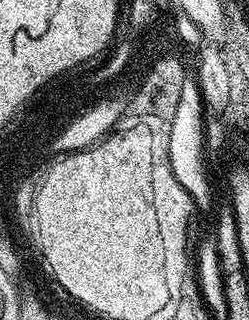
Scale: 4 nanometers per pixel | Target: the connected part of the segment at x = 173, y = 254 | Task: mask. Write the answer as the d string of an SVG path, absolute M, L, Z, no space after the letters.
M162 134L162 142L154 146L154 154L150 154L150 170L146 170L146 186L150 186L150 210L154 210L154 226L158 226L158 242L162 242L162 282L166 282L166 297L170 300L176 298L176 288L180 284L182 271L187 268L186 260L186 229L192 226L192 203L188 192L176 180L172 172L172 164L168 156L168 144L170 137Z

